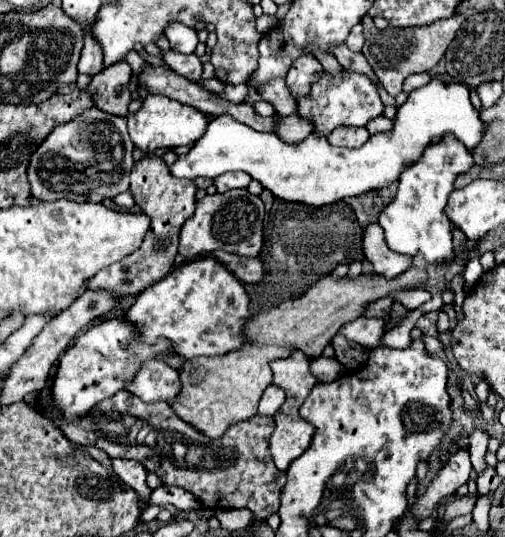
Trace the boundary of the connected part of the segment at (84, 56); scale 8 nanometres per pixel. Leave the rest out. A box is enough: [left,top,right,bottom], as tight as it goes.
[77,26,103,76]

